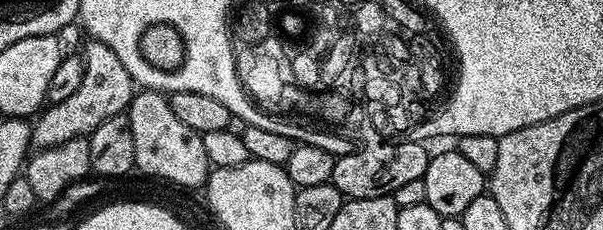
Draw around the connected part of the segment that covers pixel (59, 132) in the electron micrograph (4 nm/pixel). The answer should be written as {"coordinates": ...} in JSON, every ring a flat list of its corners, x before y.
{"coordinates":[[89,39,83,50,83,77,79,81,79,89,67,97,67,101,59,101,46,106,36,116,32,124,32,146,37,149,63,145,63,141,87,137,107,117,128,112,129,102,135,94,135,84,131,73,123,69,123,61,115,57,115,53,107,45,103,45,98,39]]}

